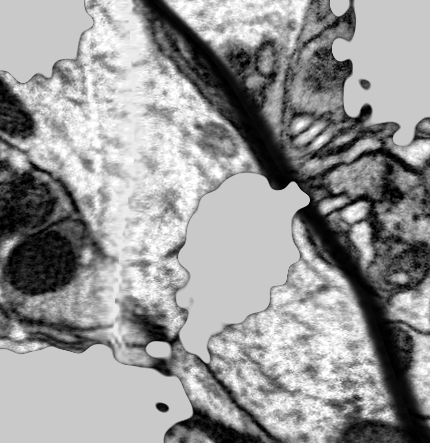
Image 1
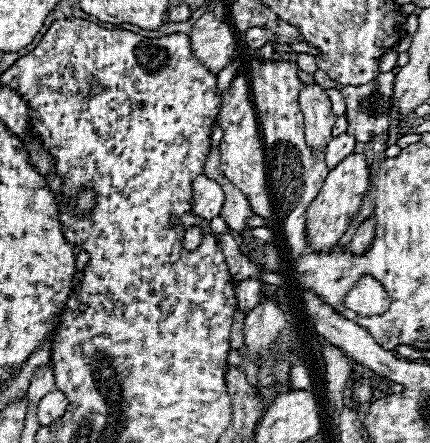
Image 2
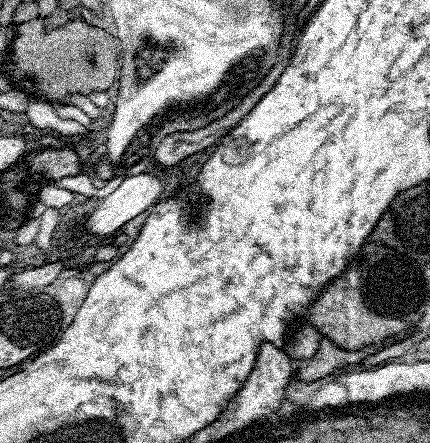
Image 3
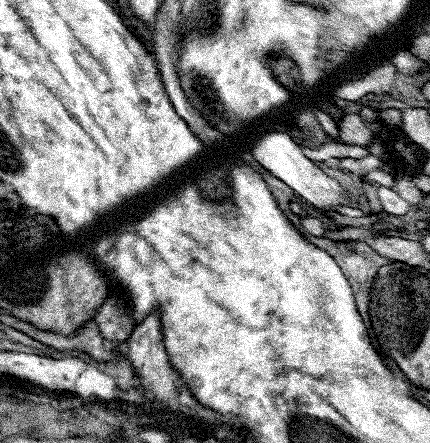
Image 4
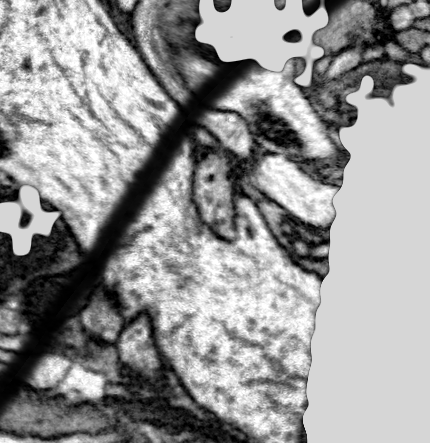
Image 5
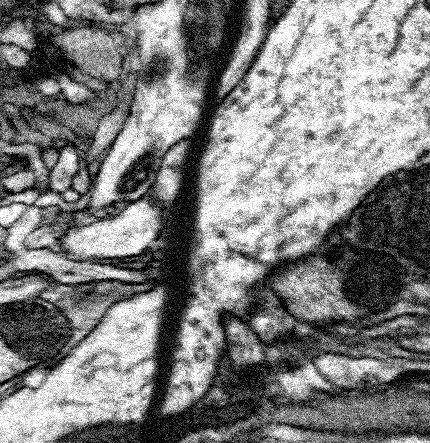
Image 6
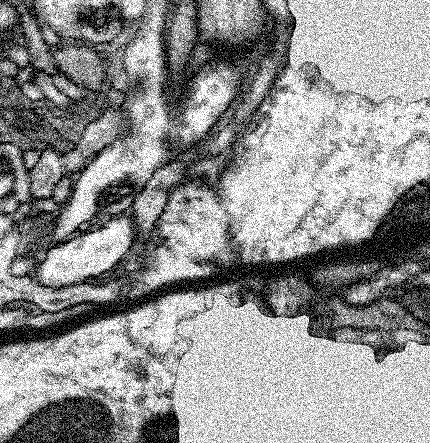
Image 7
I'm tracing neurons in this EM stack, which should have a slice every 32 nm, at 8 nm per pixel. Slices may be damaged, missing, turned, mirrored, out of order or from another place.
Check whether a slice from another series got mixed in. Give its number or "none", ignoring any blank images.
2

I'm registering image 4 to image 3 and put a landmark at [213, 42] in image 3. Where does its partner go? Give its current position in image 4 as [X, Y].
[224, 52]

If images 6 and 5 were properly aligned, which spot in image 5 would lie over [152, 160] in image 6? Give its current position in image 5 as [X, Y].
[260, 123]

